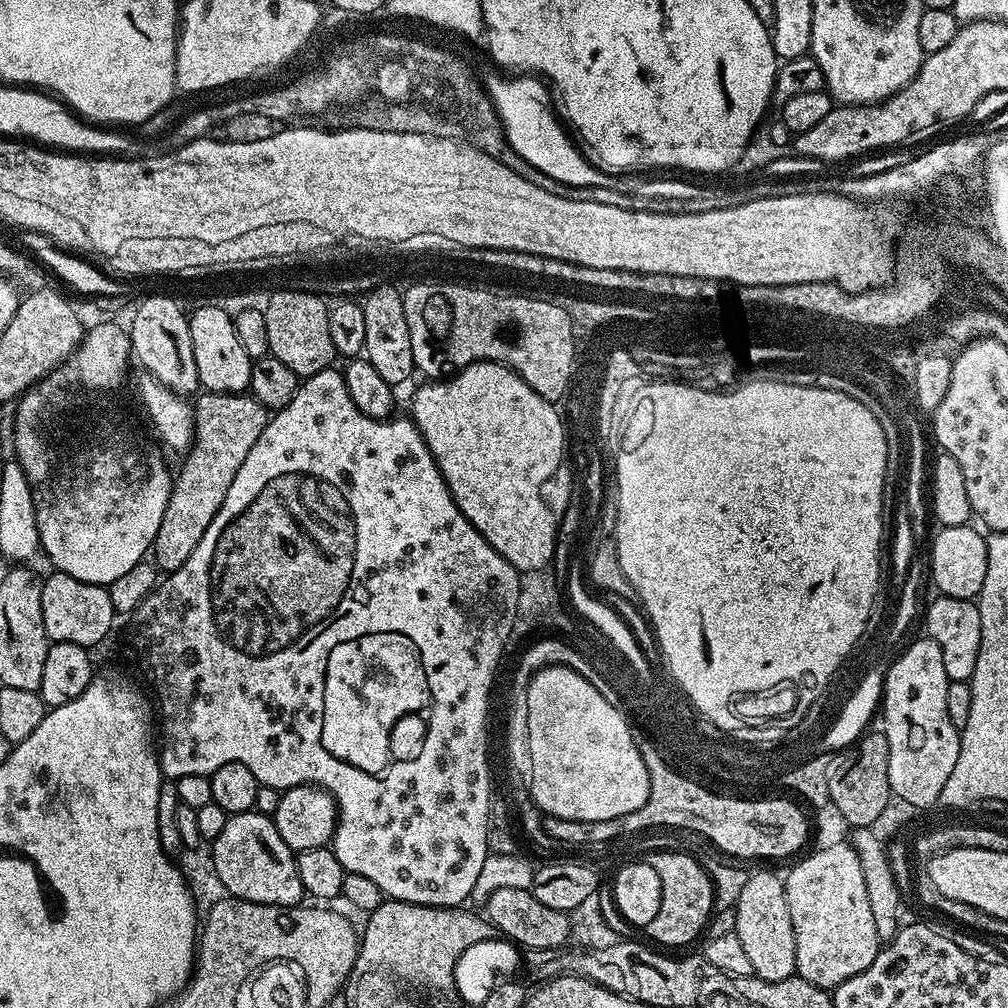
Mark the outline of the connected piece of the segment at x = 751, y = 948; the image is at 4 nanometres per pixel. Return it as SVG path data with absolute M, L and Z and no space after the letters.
M753 871L749 875L746 886L739 895L736 910L736 936L746 949L750 958L750 966L758 978L766 978L770 982L782 982L782 978L796 975L796 943L794 942L794 926L790 922L790 906L786 902L784 880L772 872Z

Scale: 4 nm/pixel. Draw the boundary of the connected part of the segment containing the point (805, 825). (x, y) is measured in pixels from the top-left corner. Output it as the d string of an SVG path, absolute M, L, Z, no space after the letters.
M640 732L632 737L638 746L638 754L642 762L646 762L648 771L648 797L638 810L613 820L563 820L557 816L544 816L543 831L552 835L562 846L568 846L574 840L601 840L601 837L612 836L612 833L621 832L621 829L638 828L645 824L663 824L673 830L689 828L708 839L709 845L715 846L721 853L732 848L728 854L734 858L738 852L768 852L764 858L768 862L776 862L779 856L795 857L804 839L810 836L810 820L804 817L802 809L793 801L785 805L774 804L737 804L732 800L717 799L708 796L708 792L700 792L700 788L692 788L692 784L684 784L680 776L672 776L664 764L660 764L660 756L648 748L648 740L640 736Z

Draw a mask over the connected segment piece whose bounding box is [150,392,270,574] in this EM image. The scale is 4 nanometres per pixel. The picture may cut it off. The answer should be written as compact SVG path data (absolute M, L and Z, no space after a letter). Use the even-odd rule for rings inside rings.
M204 392L195 397L192 443L180 464L180 473L175 473L166 514L162 514L162 526L158 526L158 534L150 549L151 559L156 559L164 574L178 571L182 562L194 554L194 546L202 542L206 526L214 522L214 514L218 514L226 490L230 490L230 482L234 482L234 474L238 474L238 466L246 462L246 454L250 454L254 442L258 442L269 419L269 409L251 394Z

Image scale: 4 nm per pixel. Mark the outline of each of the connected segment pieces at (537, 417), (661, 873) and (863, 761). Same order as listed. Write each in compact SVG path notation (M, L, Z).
M493 360L467 364L451 378L424 383L428 384L412 396L410 419L422 434L458 510L517 572L547 569L554 560L548 553L548 512L540 512L540 500L534 494L540 494L540 472L548 472L548 466L562 462L558 435L566 430L566 424L556 413L557 405L536 395L518 373Z
M655 850L647 853L646 863L654 866L658 882L662 882L662 902L658 905L658 914L654 914L653 920L648 923L647 939L653 945L663 946L668 950L680 950L676 948L691 940L699 941L714 915L713 885L707 870L685 851Z
M865 731L855 743L839 749L832 761L827 761L829 798L845 818L849 829L871 828L892 796L890 786L890 746L883 731Z

